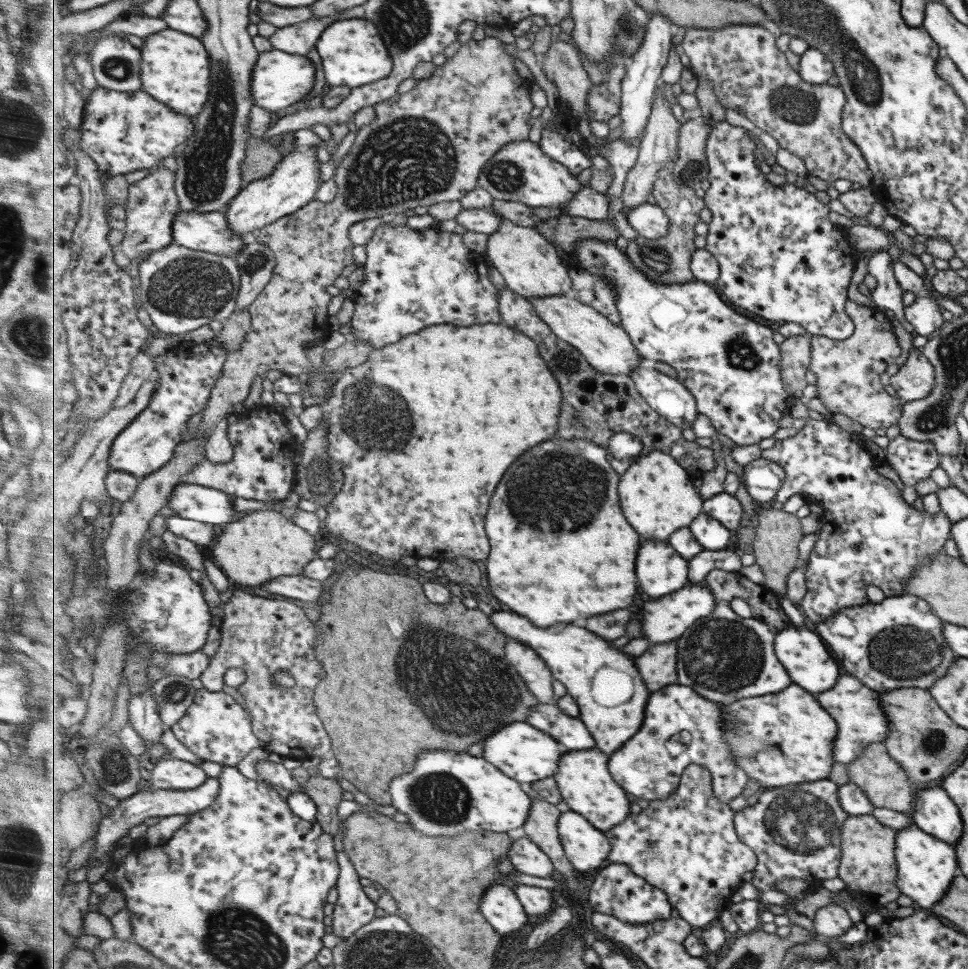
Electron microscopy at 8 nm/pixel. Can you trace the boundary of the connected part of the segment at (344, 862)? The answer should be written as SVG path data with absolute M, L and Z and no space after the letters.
M347 851L337 853L339 880L335 884L338 899L333 905L333 933L342 939L355 936L358 930L367 926L377 912L375 902L363 892L366 882L359 876L355 864L349 860Z

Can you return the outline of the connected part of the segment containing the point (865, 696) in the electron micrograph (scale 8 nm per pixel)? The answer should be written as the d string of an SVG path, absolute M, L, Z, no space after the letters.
M839 676L839 684L831 688L831 692L821 692L819 700L827 704L827 712L835 716L835 724L839 724L839 740L833 740L833 762L835 764L850 763L862 754L867 748L865 744L878 743L886 737L889 721L879 712L877 694L869 688L865 688L859 680L851 676Z

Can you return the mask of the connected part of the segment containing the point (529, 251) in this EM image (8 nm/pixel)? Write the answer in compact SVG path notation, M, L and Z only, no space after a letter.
M502 218L499 230L489 235L485 252L489 261L503 276L506 286L527 300L548 296L574 296L572 271L558 253L555 245L535 227L518 226L507 218Z

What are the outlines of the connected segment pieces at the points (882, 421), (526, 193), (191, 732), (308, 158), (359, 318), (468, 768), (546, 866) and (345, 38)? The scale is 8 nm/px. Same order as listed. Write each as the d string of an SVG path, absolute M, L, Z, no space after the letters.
M853 301L845 304L854 320L854 332L845 340L814 336L810 370L815 375L816 397L831 414L844 414L865 428L889 428L896 424L902 411L902 401L891 397L881 386L879 375L899 356L900 349L890 319L875 307L865 307Z
M519 140L501 148L485 166L478 184L486 188L497 200L519 201L533 208L558 208L563 210L562 214L566 214L568 204L585 187L567 166L547 156L542 145L531 140Z
M205 688L198 691L194 703L186 716L171 728L175 737L200 759L235 767L245 756L263 746L262 740L254 734L253 716L225 692L211 692Z
M310 146L306 151L296 149L285 156L272 176L245 183L225 211L230 228L233 228L239 237L251 239L254 231L261 230L268 224L273 224L283 217L287 218L288 215L293 215L294 212L306 207L315 200L313 196L315 197L319 190L319 164L323 163L323 160L325 158L319 156L319 151L314 146Z
M388 219L375 231L371 243L366 246L367 259L363 266L365 280L362 282L360 289L353 293L355 298L355 310L350 322L353 332L351 333L352 339L356 337L363 342L370 342L373 348L381 350L390 344L398 343L400 340L405 339L406 336L414 335L419 331L425 330L427 327L433 327L438 324L450 324L456 327L473 327L487 323L504 323L500 311L499 290L495 288L495 284L493 284L491 278L489 278L488 261L484 257L484 254L469 250L469 247L463 244L462 236L453 234L453 232L441 232L439 226L419 231L409 227L407 223L405 225L399 225L399 227L391 227L387 225L387 223Z
M447 750L423 752L423 756L419 756L415 772L403 773L394 778L390 784L390 795L394 800L391 805L408 817L408 822L415 830L429 836L457 836L468 830L509 832L524 826L533 806L533 799L521 790L520 782L507 776L507 773L484 756Z
M527 836L520 837L514 842L509 858L521 874L547 878L556 870L546 852Z
M367 19L331 23L318 38L316 50L321 56L324 76L330 86L348 86L352 90L381 80L394 70L394 59L378 25Z

